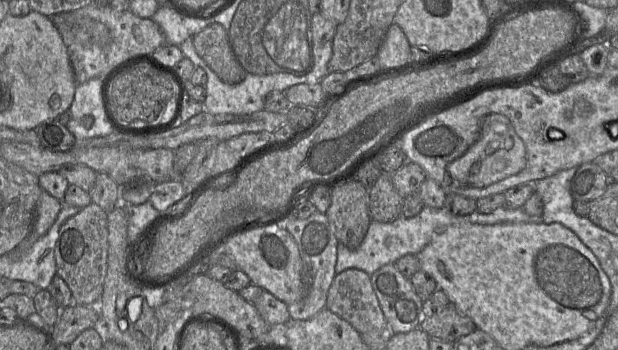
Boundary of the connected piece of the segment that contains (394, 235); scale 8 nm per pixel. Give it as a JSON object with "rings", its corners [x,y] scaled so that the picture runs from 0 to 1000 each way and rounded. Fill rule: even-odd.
{"rings":[[[686,589],[683,603],[665,623],[647,617],[634,634],[612,634],[600,629],[594,669],[576,711],[565,711],[547,691],[545,743],[542,757],[544,783],[553,774],[574,766],[602,786],[607,774],[628,754],[639,754],[641,746],[659,726],[675,729],[699,683],[699,677],[730,646],[746,640],[796,643],[809,637],[879,637],[874,620],[854,614],[846,594],[820,597],[809,591],[796,609],[783,611],[772,600],[759,614],[735,617],[720,594],[701,594]]]}

